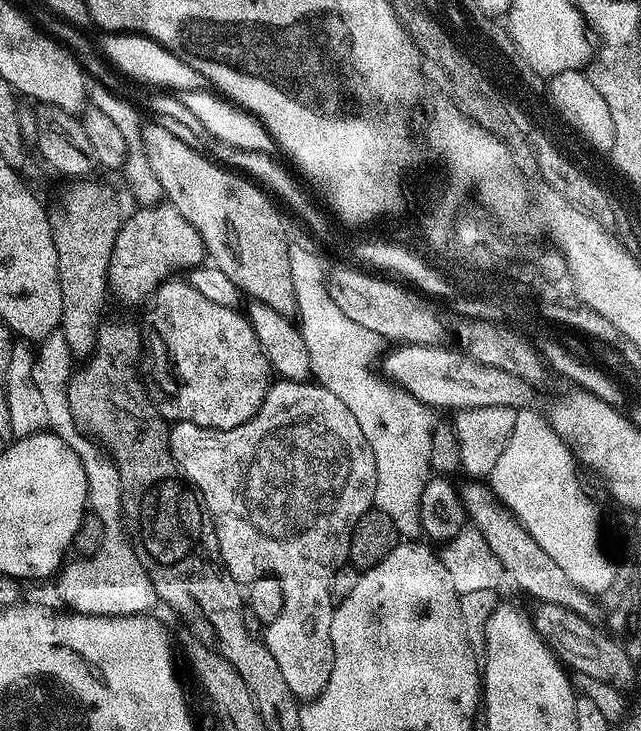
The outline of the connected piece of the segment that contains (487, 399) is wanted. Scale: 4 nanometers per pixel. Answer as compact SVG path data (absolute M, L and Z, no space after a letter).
M405 344L403 346L395 347L397 348L388 358L388 372L387 375L391 377L393 381L399 387L403 388L404 391L411 393L412 396L418 398L423 402L423 404L428 405L429 408L433 410L441 410L440 408L452 408L451 410L463 410L465 408L477 408L478 406L510 406L517 410L525 407L526 400L524 396L528 396L532 392L533 385L527 380L523 380L521 376L515 376L510 374L506 369L499 368L498 366L486 366L482 362L478 362L474 357L469 356L467 351L459 350L460 352L455 352L454 349L448 348L449 346L437 346L435 344Z

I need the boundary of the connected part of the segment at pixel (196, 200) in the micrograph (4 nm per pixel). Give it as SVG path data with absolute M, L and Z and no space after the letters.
M145 123L140 130L140 140L144 145L144 153L150 162L150 170L154 170L154 178L158 178L161 193L167 203L198 230L204 243L207 259L215 264L234 286L238 286L245 297L250 297L257 304L270 306L270 310L278 310L278 314L289 318L295 317L298 301L296 299L296 277L294 275L294 256L288 252L290 232L286 220L280 217L280 212L263 196L265 193L251 179L221 166L215 159L195 152L180 136L175 136L163 123Z

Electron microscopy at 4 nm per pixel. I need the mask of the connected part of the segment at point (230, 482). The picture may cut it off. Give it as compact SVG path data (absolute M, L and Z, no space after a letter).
M277 379L269 387L262 406L254 414L254 418L250 418L250 422L242 422L242 426L234 426L230 430L207 428L198 426L194 422L176 422L171 425L168 434L168 449L172 451L175 467L180 469L184 479L196 489L208 515L212 517L212 525L216 527L218 534L220 553L233 581L237 585L248 586L252 581L262 579L263 576L273 576L280 580L285 596L284 613L263 629L262 639L270 650L270 654L274 654L274 659L278 662L278 670L282 670L282 678L286 678L286 686L290 686L290 690L298 698L316 697L326 686L326 682L330 682L328 583L332 580L332 568L336 568L336 564L346 564L350 550L350 534L354 534L354 526L358 522L358 518L362 518L362 514L366 514L374 507L376 467L374 466L374 454L367 442L364 441L362 426L358 426L354 414L350 414L350 406L346 406L346 402L341 402L337 396L330 394L330 390L321 388L315 382L303 384L302 382Z

